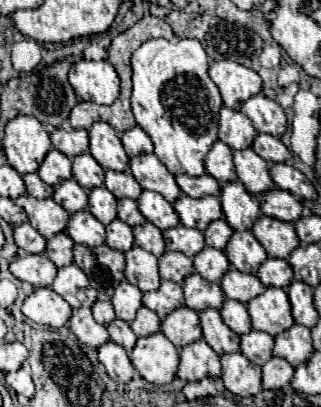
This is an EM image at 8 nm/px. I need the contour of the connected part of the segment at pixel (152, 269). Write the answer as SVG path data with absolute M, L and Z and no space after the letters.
M135 245L125 253L125 261L127 261L125 277L131 285L139 287L143 293L159 289L161 285L159 259L153 253L143 251L139 245Z

